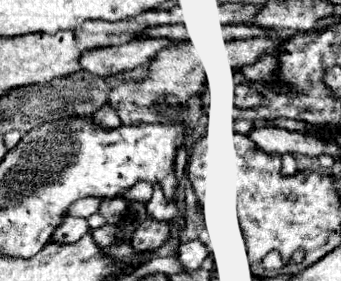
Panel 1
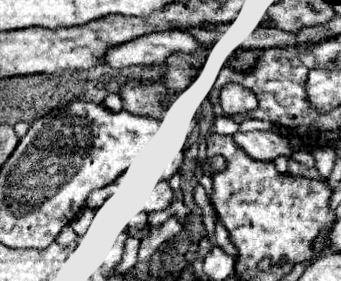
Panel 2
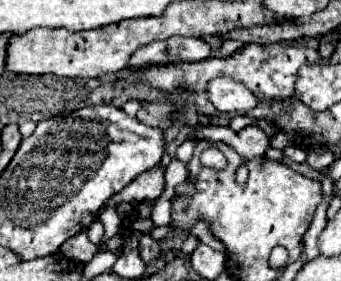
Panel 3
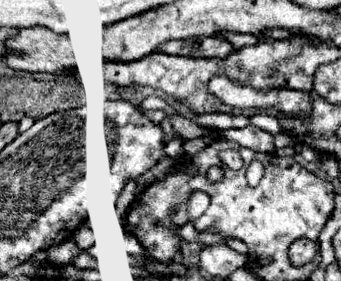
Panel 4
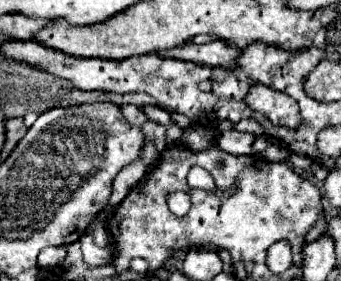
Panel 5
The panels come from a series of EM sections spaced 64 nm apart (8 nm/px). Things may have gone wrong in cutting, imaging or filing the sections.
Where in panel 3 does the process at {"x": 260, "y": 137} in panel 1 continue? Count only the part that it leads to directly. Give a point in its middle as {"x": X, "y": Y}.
{"x": 251, "y": 142}

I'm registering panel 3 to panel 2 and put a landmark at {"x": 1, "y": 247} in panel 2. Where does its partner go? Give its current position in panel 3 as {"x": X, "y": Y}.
{"x": 10, "y": 253}

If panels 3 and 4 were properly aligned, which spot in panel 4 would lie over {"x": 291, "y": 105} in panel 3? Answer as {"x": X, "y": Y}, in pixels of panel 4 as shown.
{"x": 306, "y": 101}

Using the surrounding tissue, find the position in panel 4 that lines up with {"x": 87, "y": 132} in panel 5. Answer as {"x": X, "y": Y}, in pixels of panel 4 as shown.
{"x": 80, "y": 134}

